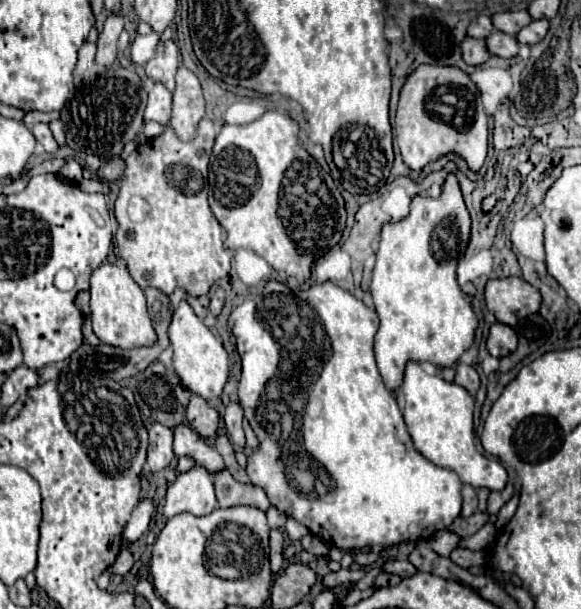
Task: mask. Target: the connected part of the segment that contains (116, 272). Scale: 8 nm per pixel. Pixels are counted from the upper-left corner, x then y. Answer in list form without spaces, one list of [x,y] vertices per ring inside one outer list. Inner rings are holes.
[[[103,263],[97,271],[93,271],[91,317],[93,317],[93,331],[105,345],[121,349],[137,349],[137,347],[151,347],[157,341],[147,311],[145,295],[141,287],[131,279],[123,263]]]

